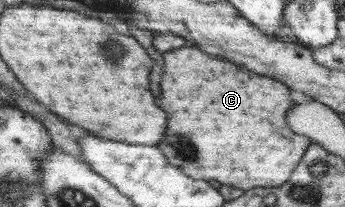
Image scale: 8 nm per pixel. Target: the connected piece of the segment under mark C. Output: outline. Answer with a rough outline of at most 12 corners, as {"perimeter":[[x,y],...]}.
{"perimeter":[[164,55],[158,147],[194,179],[288,181],[313,141],[287,85]]}

